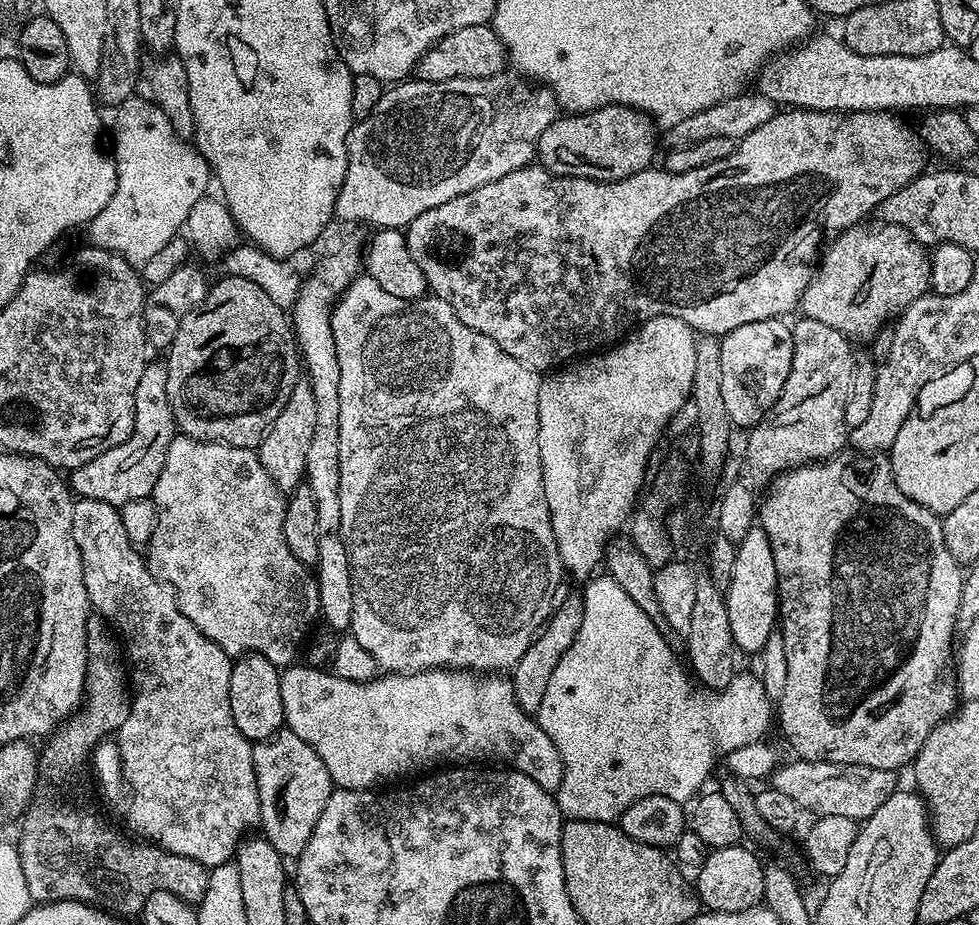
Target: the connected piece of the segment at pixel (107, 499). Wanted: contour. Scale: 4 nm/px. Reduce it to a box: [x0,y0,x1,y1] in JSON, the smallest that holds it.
[70,362,178,506]

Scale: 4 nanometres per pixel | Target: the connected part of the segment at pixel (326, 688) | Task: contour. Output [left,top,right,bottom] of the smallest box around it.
[280,666,564,793]

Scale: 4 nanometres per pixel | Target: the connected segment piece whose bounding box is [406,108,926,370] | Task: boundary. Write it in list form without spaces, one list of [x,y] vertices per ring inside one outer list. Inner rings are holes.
[[[788,108],[787,110],[780,110],[777,111],[775,116],[770,118],[770,122],[762,122],[762,126],[758,126],[758,130],[754,130],[754,134],[746,134],[746,138],[742,138],[737,143],[736,149],[730,154],[730,158],[715,160],[706,166],[702,166],[698,170],[690,170],[686,174],[670,174],[669,172],[661,170],[659,167],[653,166],[644,172],[639,172],[630,178],[622,178],[621,180],[587,180],[586,178],[578,178],[577,176],[556,176],[553,172],[548,172],[539,166],[519,168],[489,184],[478,186],[478,190],[470,190],[466,194],[450,198],[448,202],[442,202],[437,208],[431,208],[422,214],[418,214],[418,218],[414,218],[414,222],[410,222],[406,229],[408,249],[414,258],[414,262],[418,262],[418,266],[426,278],[429,289],[452,307],[454,314],[458,314],[458,318],[462,323],[470,326],[474,330],[478,330],[478,334],[486,334],[486,338],[498,342],[498,346],[502,346],[502,350],[506,350],[506,354],[510,354],[510,358],[518,358],[518,362],[522,362],[526,367],[533,370],[555,370],[567,365],[569,362],[575,361],[577,358],[583,357],[585,354],[592,354],[597,350],[603,349],[605,346],[611,346],[625,335],[626,330],[639,325],[641,322],[647,320],[649,316],[673,316],[674,318],[682,318],[682,322],[689,324],[692,327],[692,331],[697,334],[723,338],[727,332],[738,330],[738,326],[746,326],[746,322],[762,322],[763,320],[775,320],[777,318],[787,317],[787,312],[791,308],[795,309],[799,305],[800,298],[804,295],[806,286],[812,281],[813,269],[811,267],[804,267],[807,264],[815,265],[817,263],[818,257],[822,252],[822,245],[825,243],[824,232],[839,234],[846,228],[857,227],[863,221],[860,219],[871,208],[872,211],[879,209],[880,203],[886,198],[890,198],[890,194],[894,194],[902,186],[906,186],[910,181],[916,179],[917,176],[925,171],[924,152],[926,153],[926,145],[921,140],[919,131],[913,125],[911,128],[900,116],[903,115],[897,114],[892,110],[884,112],[819,112],[813,108]]]

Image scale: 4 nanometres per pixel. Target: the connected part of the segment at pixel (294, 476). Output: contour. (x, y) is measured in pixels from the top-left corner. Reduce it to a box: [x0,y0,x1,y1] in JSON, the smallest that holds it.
[258,379,318,494]

